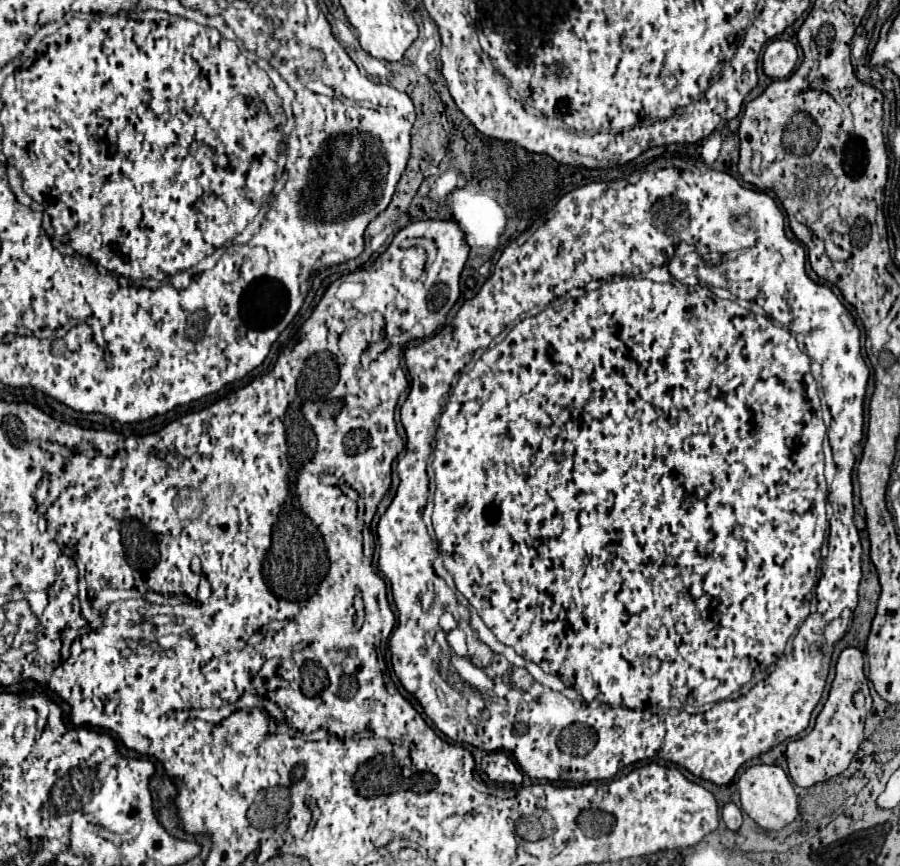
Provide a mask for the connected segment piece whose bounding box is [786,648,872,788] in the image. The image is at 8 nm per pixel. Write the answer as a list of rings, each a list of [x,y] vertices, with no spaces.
[[[846,648],[842,650],[836,662],[836,676],[830,686],[828,702],[824,704],[812,728],[816,734],[810,732],[806,738],[796,738],[786,746],[788,772],[796,782],[796,786],[808,788],[818,782],[826,782],[828,778],[834,778],[848,768],[850,760],[854,758],[856,750],[864,741],[864,722],[870,708],[872,708],[872,696],[868,692],[862,652],[858,648]]]

